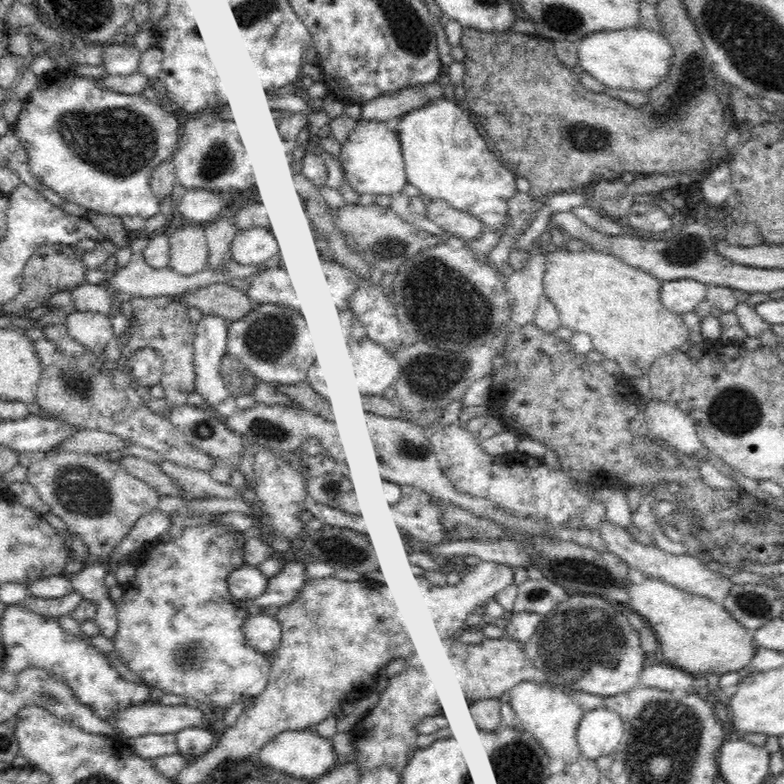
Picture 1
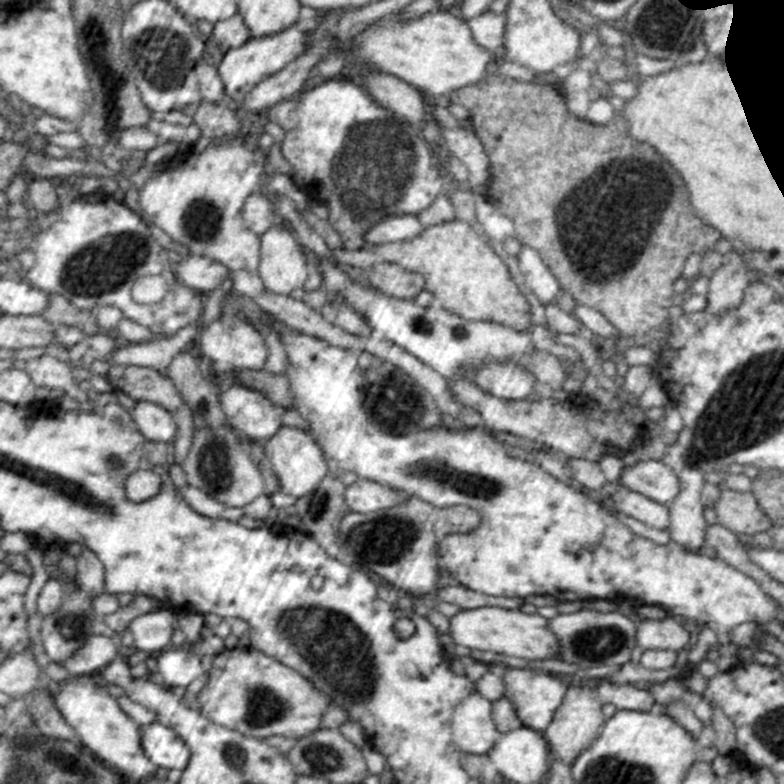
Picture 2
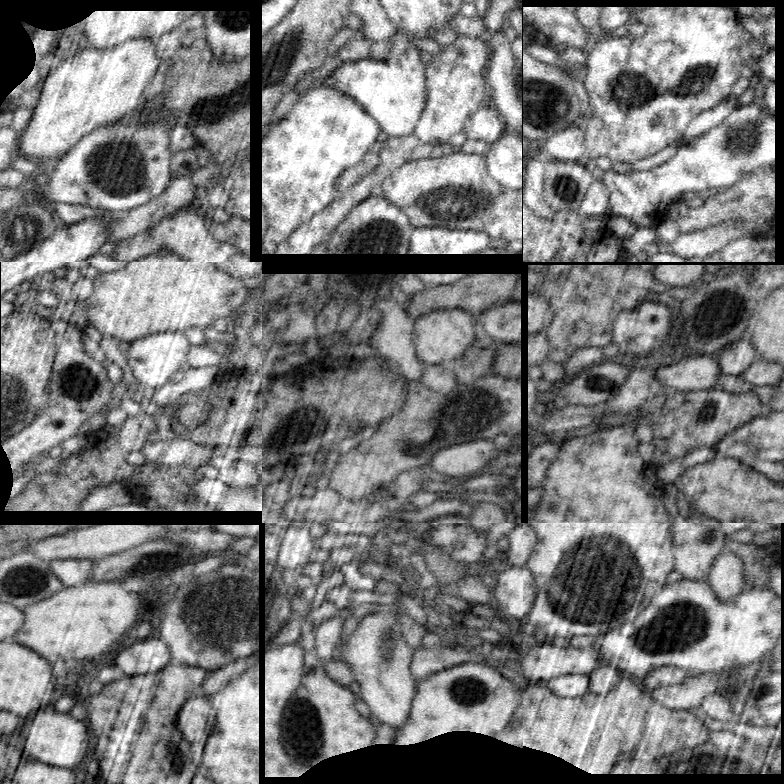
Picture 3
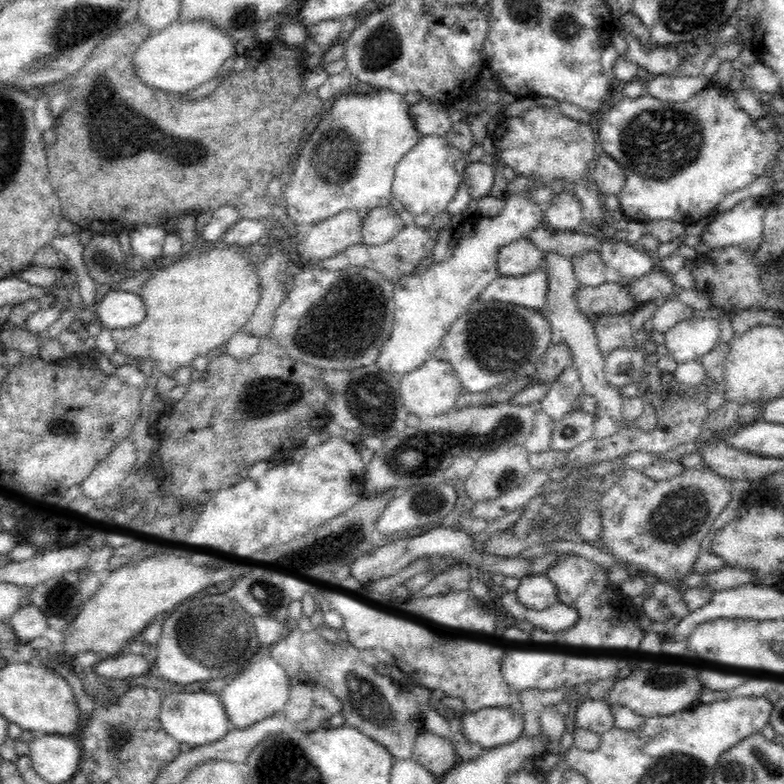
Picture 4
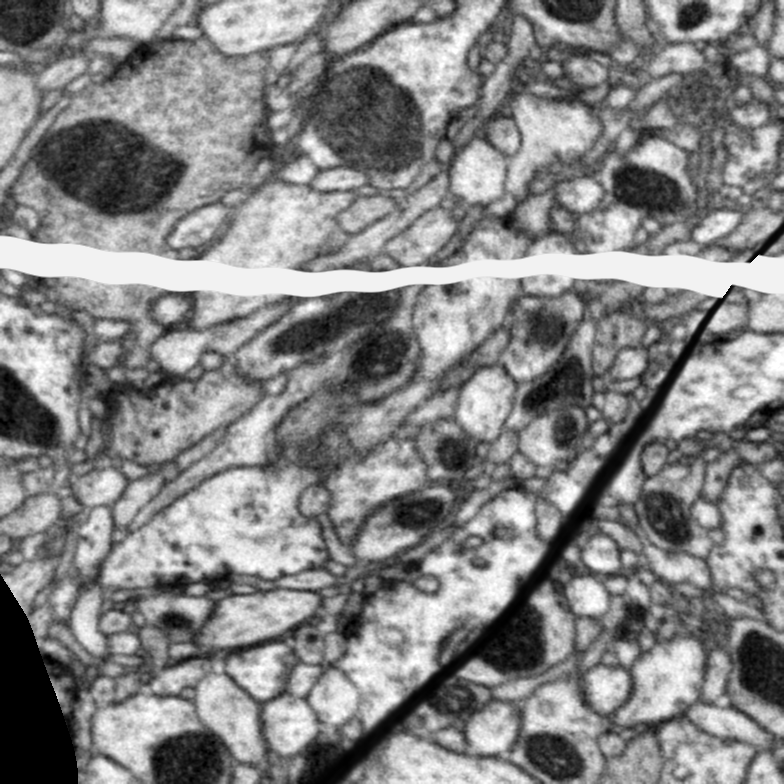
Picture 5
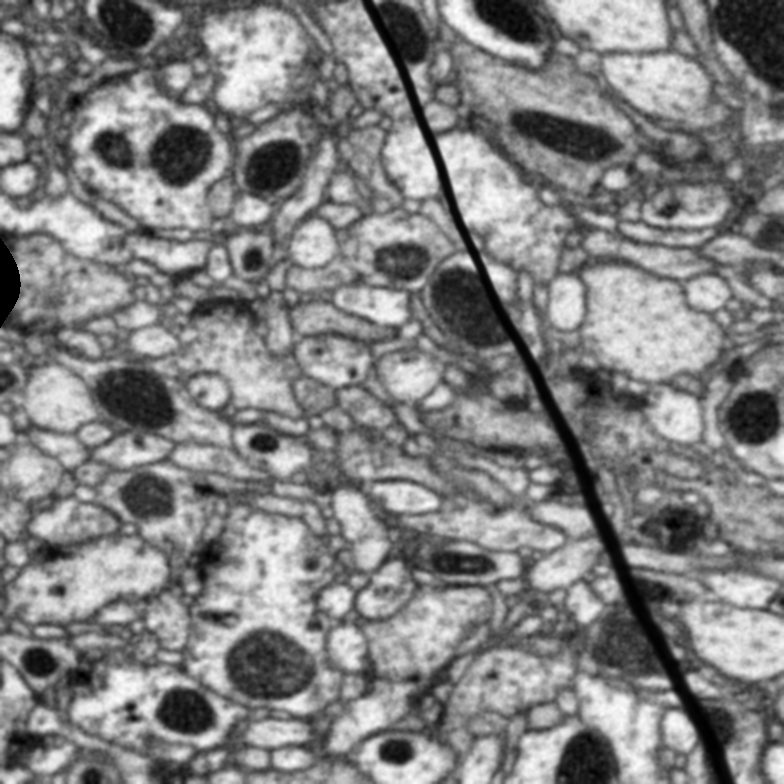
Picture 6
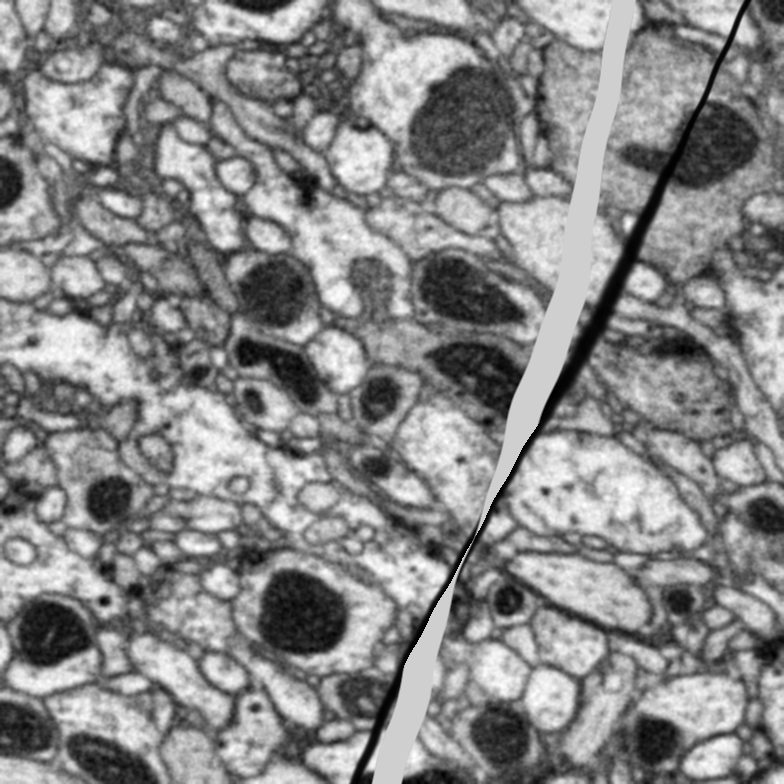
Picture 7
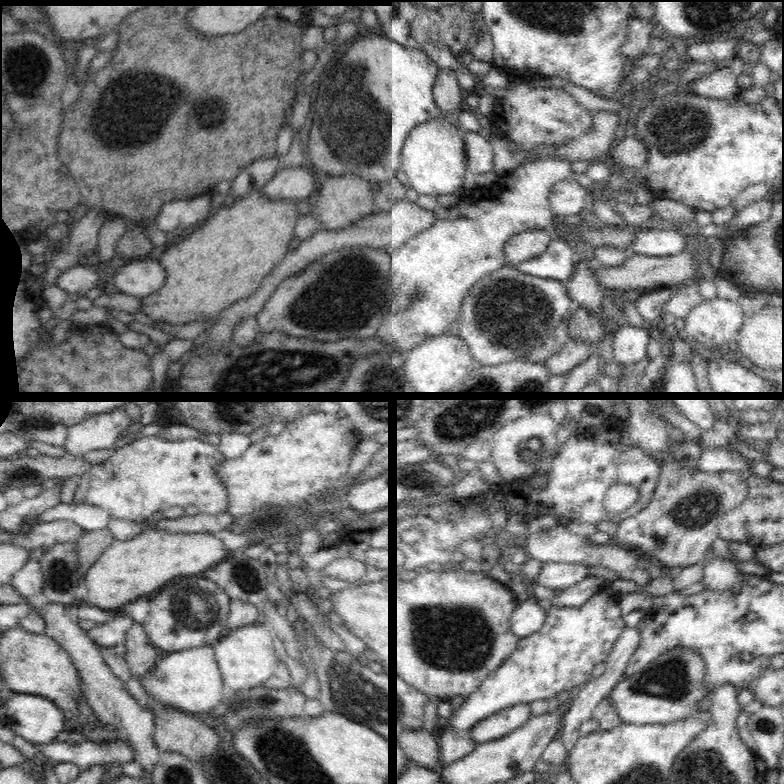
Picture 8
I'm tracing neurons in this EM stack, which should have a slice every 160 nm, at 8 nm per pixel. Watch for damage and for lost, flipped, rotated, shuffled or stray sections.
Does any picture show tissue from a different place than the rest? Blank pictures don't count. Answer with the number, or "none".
none

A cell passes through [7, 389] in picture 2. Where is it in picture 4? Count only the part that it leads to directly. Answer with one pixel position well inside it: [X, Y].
[689, 341]

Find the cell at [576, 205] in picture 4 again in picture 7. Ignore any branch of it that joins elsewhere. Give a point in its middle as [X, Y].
[237, 174]

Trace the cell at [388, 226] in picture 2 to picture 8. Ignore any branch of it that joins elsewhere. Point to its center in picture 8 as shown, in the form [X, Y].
[299, 183]

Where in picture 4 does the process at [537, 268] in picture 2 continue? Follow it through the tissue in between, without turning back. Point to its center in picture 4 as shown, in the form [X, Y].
[146, 243]

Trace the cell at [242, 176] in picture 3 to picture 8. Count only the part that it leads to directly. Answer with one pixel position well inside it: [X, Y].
[364, 110]

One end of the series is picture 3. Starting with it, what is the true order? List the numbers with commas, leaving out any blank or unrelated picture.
3, 6, 1, 4, 8, 7, 5, 2

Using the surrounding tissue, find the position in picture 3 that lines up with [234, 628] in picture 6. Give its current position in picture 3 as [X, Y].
[626, 550]

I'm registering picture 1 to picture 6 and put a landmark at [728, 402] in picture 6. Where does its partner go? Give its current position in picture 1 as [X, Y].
[706, 399]

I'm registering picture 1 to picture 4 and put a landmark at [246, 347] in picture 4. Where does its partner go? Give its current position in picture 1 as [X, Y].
[550, 333]

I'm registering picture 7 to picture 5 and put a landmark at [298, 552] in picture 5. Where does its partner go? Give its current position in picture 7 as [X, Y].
[511, 508]

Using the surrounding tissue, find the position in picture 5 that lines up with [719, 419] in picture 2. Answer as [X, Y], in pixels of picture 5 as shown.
[47, 420]

